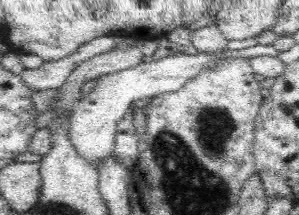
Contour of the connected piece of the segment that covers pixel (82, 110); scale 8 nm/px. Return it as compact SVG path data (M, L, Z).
M228 48L222 51L214 51L214 52L198 51L196 54L193 54L193 55L190 55L187 53L175 54L172 56L167 56L166 58L161 58L160 60L152 60L151 62L147 62L147 63L142 61L140 64L137 64L136 66L133 66L132 68L127 68L118 72L108 73L108 74L100 75L99 77L96 77L94 79L94 87L92 88L90 93L88 93L85 96L82 96L82 98L78 102L74 103L73 107L71 108L71 115L69 116L68 121L69 121L69 128L70 128L69 138L70 138L70 142L72 142L72 146L75 148L75 150L80 156L84 157L84 159L88 159L88 161L90 161L92 165L96 166L97 162L101 158L107 157L110 153L112 153L112 150L114 150L116 124L118 123L119 120L122 120L122 117L127 113L126 112L127 109L131 106L131 104L134 101L144 100L146 98L153 99L153 98L156 98L156 96L160 96L160 94L162 93L166 94L168 92L176 92L178 89L182 88L182 86L184 86L184 84L188 82L188 80L194 80L194 78L198 78L198 76L200 76L200 74L202 74L204 70L208 70L208 68L212 68L212 66L220 66L220 64L224 64L224 62L228 62L228 60L230 60L232 56L226 55L226 53L224 53L225 50L228 50Z

